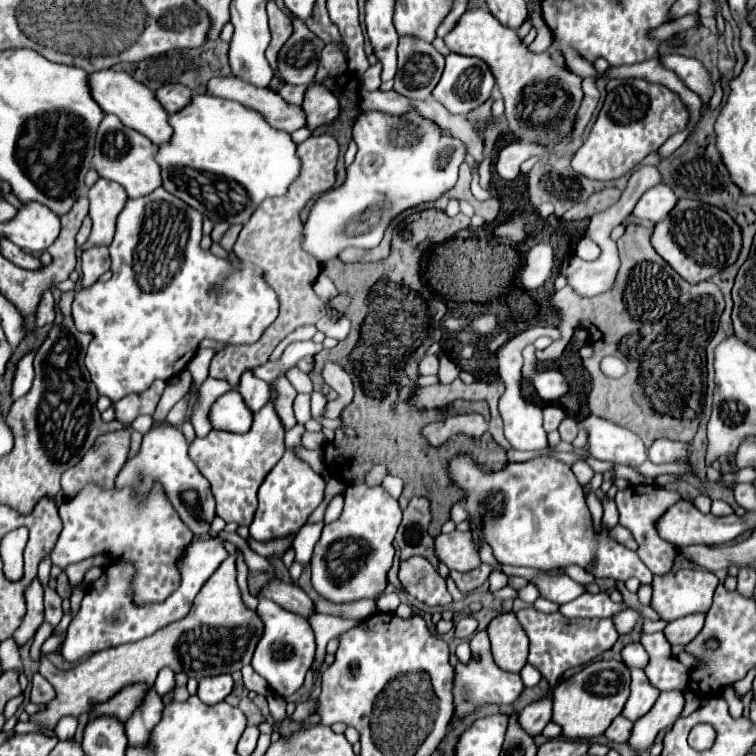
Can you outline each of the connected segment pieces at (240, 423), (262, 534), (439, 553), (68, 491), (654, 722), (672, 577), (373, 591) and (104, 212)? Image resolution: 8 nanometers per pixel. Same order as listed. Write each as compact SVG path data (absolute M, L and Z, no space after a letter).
M229 391L221 395L209 409L209 423L213 429L219 431L245 433L249 431L251 421L253 413L249 413L249 409L245 407L239 391Z
M285 451L279 463L267 473L263 485L259 487L259 507L249 527L251 537L257 541L273 541L273 539L297 535L299 529L307 523L309 515L323 501L323 489L325 489L323 477L317 475L305 461Z
M453 531L449 535L437 535L435 557L455 571L469 571L481 563L479 551L471 541L469 531Z
M111 431L97 437L95 445L85 453L85 457L69 467L61 477L61 489L65 499L73 499L85 485L99 485L101 489L111 489L121 465L127 461L131 431Z
M673 689L673 691L661 691L657 703L653 709L635 721L633 733L629 737L629 745L635 749L635 753L641 753L645 747L649 747L659 731L673 727L673 723L681 717L685 707L685 693L691 689Z
M701 567L697 569L679 569L677 573L669 573L665 577L653 579L653 601L651 607L661 615L665 621L679 619L689 613L707 613L713 601L713 593L717 587L717 577Z
M347 487L341 517L323 527L323 535L315 545L311 557L313 589L333 605L347 605L361 599L377 601L387 585L387 571L395 555L393 537L399 523L399 503L383 487Z
M99 179L91 189L89 189L89 217L93 219L93 229L85 245L81 245L81 251L97 245L109 245L113 239L113 229L115 229L115 219L123 211L127 203L127 193L121 189L121 185Z

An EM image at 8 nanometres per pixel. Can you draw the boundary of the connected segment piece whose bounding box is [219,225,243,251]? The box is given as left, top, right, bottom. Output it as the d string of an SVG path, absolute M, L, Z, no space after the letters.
M231 225L231 227L225 231L225 235L221 237L219 245L221 245L223 249L227 249L227 251L233 251L233 243L237 241L237 235L239 235L241 227L243 227L243 225Z

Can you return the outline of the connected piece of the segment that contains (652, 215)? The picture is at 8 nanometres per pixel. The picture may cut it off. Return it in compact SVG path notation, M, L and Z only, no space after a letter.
M655 185L647 189L643 197L637 201L633 215L655 223L655 221L661 221L661 217L665 217L665 213L669 213L669 209L673 209L675 203L677 203L677 197L673 189L669 189L667 185Z

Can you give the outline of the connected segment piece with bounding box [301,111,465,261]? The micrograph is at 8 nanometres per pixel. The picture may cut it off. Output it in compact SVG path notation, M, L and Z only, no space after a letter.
M361 111L355 127L353 127L353 139L359 147L355 161L347 167L347 179L341 187L335 187L327 193L323 193L311 207L307 219L303 221L303 241L301 247L313 255L317 261L329 261L335 259L337 253L341 253L347 247L359 247L359 249L371 249L377 247L383 239L383 233L391 219L409 209L417 207L419 203L435 201L445 191L449 191L457 181L457 169L463 163L465 147L455 137L441 135L439 127L427 119L423 119L419 113L407 113L401 117L387 115L381 111Z

